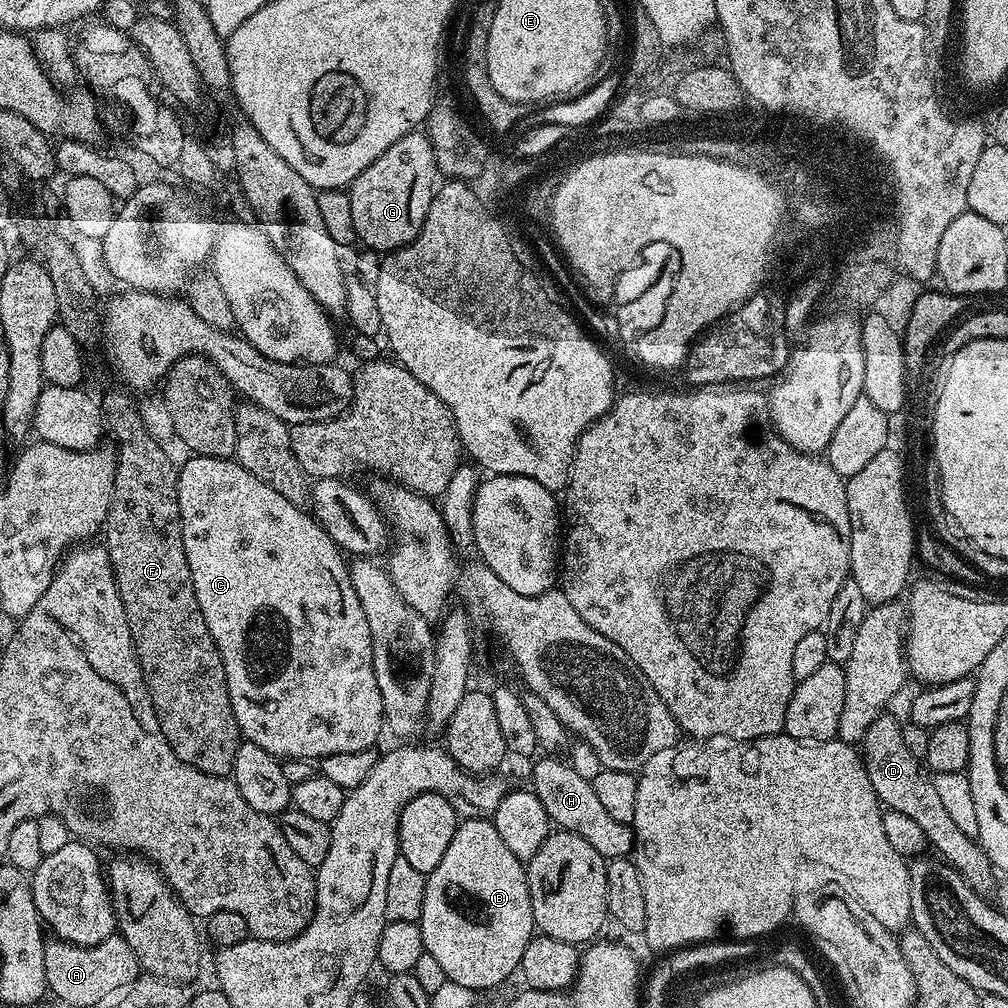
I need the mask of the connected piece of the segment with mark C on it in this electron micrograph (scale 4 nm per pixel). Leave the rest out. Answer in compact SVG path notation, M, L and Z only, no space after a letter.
M193 455L178 468L176 485L178 486L178 506L182 522L182 542L186 546L186 562L194 582L194 594L206 618L206 626L220 651L220 657L226 670L226 682L234 718L240 727L241 737L254 746L262 746L271 756L284 760L311 760L318 762L330 754L350 754L354 750L366 750L375 745L380 736L380 728L385 727L382 694L378 690L378 678L374 678L372 661L372 639L362 602L354 594L350 582L345 553L326 534L326 530L301 505L290 502L278 494L266 482L254 478L250 470L237 464L232 458L214 458L213 456Z

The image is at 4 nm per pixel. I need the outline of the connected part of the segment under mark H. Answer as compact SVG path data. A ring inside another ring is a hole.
M549 755L540 759L535 761L537 764L532 768L530 788L535 792L538 802L546 806L549 821L557 829L586 838L586 842L590 842L590 846L594 846L594 850L598 850L598 854L602 854L607 861L631 857L634 852L634 833L631 824L614 822L614 818L606 814L606 809L599 804L594 794L591 779L580 776L578 770L574 770L571 763L563 759Z

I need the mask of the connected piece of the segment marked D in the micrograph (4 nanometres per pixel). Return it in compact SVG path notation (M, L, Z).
M891 714L879 716L875 722L871 723L870 730L866 730L862 741L862 755L864 769L870 774L870 786L874 786L874 794L880 799L881 805L889 812L906 814L906 818L911 818L922 830L925 841L931 847L933 844L940 851L937 852L939 859L949 864L975 892L989 894L988 892L994 891L996 876L998 877L997 869L992 867L990 858L984 853L979 843L973 837L962 834L962 830L958 830L958 826L950 819L946 806L942 806L942 798L938 798L935 779L922 767L922 761L914 758L914 754L910 754L906 742L902 742L901 721L896 721Z

